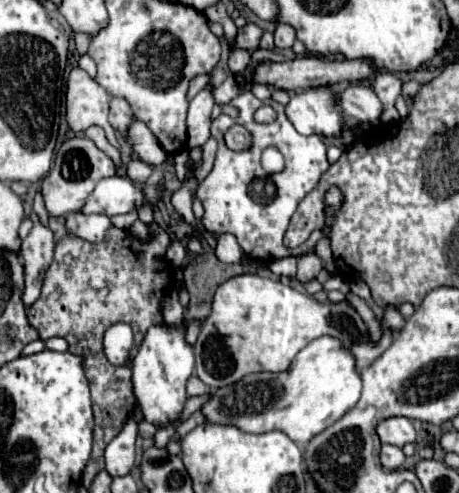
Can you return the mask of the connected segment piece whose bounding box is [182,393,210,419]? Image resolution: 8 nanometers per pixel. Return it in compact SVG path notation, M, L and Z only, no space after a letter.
M204 393L204 395L200 395L200 397L188 399L188 401L186 401L186 407L184 407L184 413L182 413L182 419L188 419L188 417L190 417L196 409L200 409L208 399L210 399L210 393Z

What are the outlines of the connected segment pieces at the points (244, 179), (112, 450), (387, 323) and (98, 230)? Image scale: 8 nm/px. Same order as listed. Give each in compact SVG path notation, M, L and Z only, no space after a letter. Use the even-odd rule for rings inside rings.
M244 91L238 97L230 101L232 107L238 109L238 117L230 115L220 115L212 121L212 135L218 141L218 153L214 161L214 169L208 173L206 179L200 181L196 189L196 197L204 205L204 217L200 219L200 225L220 237L222 233L232 233L238 239L238 245L242 247L244 255L256 261L274 261L282 257L298 257L314 251L316 241L322 237L322 231L314 231L306 243L302 243L296 249L284 247L284 233L288 229L290 217L294 215L298 203L310 193L322 173L330 167L326 159L326 145L322 137L318 135L300 135L290 119L284 113L284 105L276 103L274 99L260 101L258 97L252 95L252 91ZM270 105L276 109L278 117L270 125L260 125L254 121L254 113L258 107ZM234 123L240 123L254 135L254 145L244 151L230 151L224 145L224 133L228 127ZM266 147L276 147L284 153L286 157L286 169L282 173L268 175L262 165L260 165L260 155Z
M129 418L122 431L106 447L106 471L112 477L128 475L132 465L135 465L137 436L138 425L134 419Z
M386 307L386 315L384 315L382 327L392 327L396 331L402 325L404 325L404 317L398 313L398 309L396 307Z
M74 211L66 217L68 231L78 235L80 239L86 239L92 243L102 241L110 225L112 223L110 223L108 215L84 215L80 211Z

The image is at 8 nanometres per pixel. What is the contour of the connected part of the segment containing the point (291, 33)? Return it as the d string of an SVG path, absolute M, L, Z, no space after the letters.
M278 23L276 31L274 31L274 43L278 49L290 49L292 43L296 41L296 31L292 25L286 23Z

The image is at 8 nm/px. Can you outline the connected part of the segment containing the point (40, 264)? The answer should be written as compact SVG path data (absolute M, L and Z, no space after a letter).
M32 213L30 219L24 219L20 225L20 239L24 239L30 233L22 241L22 249L20 249L24 271L26 271L26 287L22 293L22 301L26 307L30 307L40 297L40 289L42 289L42 281L44 281L44 269L50 267L50 261L54 255L52 229L42 225L36 213Z

